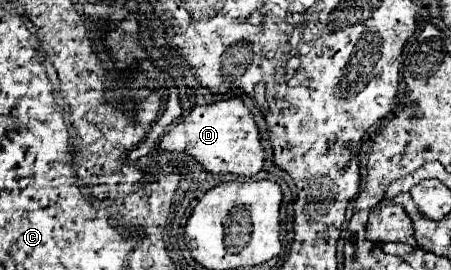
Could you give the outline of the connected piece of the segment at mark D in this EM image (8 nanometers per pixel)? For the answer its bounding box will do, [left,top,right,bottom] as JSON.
[159,98,263,178]

